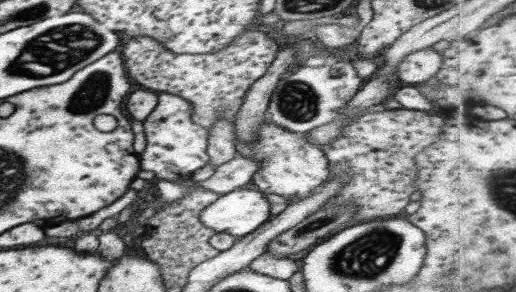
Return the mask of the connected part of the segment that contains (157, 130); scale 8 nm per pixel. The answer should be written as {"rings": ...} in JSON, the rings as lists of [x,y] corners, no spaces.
{"rings":[[[156,92],[156,106],[142,121],[145,146],[138,154],[140,170],[150,170],[161,181],[183,182],[208,163],[204,130],[192,121],[191,113],[190,103],[179,95]]]}

